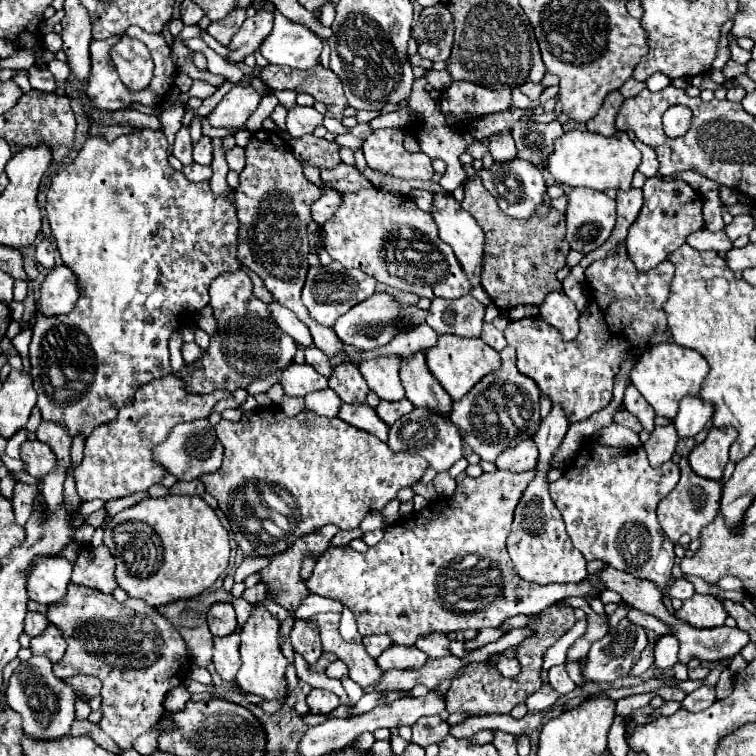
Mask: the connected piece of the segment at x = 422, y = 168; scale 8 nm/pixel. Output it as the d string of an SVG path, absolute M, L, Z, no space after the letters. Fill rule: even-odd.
M418 125L402 129L376 129L362 145L368 167L400 179L430 181L434 175L432 159L424 153L408 153L404 149L404 137L416 133Z

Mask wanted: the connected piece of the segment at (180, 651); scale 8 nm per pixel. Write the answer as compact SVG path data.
M74 583L68 585L68 593L62 601L48 605L46 617L62 631L64 641L68 643L66 655L54 665L56 677L60 677L62 671L90 673L98 677L102 681L102 721L98 725L120 749L132 749L136 737L140 737L160 721L164 713L162 701L166 693L178 687L188 675L190 659L182 635L156 607L146 605L146 601L128 599L124 603L118 603L112 595Z

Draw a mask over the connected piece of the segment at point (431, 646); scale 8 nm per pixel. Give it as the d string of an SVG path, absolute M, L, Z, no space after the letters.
M432 633L424 639L420 639L416 643L416 647L424 653L428 653L428 657L432 659L440 659L440 657L448 657L450 655L450 641L446 635L442 633Z

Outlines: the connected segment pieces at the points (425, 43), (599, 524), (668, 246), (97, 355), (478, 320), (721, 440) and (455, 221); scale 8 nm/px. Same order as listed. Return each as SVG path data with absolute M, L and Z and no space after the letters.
M436 5L436 9L422 9L412 37L418 43L418 53L430 61L446 61L450 57L454 41L452 15L446 5Z
M586 443L584 449L580 449L574 463L564 471L564 475L550 483L550 497L556 503L558 511L564 517L566 531L576 543L576 549L582 551L586 561L602 559L610 567L626 571L638 579L648 579L656 583L656 587L664 593L668 599L690 599L694 595L694 585L686 579L674 579L672 567L674 567L674 545L672 541L664 537L658 519L656 519L656 507L662 497L666 497L678 483L680 469L672 461L664 463L662 467L650 467L646 453L642 447L636 449L622 449L622 447L604 447L598 443Z
M662 177L646 179L642 187L644 204L636 223L628 229L626 251L630 261L638 271L648 271L656 267L660 261L668 259L672 251L676 251L690 233L702 229L702 197L682 179L666 181Z
M132 131L128 135L116 137L112 143L106 141L104 137L88 137L84 147L80 149L78 157L66 169L62 169L48 187L46 213L48 213L50 229L56 239L62 261L70 269L74 269L74 273L80 281L80 299L78 299L76 307L66 315L52 315L52 317L40 315L36 319L36 323L32 325L34 337L30 343L30 373L34 377L34 385L38 391L38 409L42 411L42 417L48 421L58 421L58 423L66 425L72 437L76 433L82 433L84 437L88 437L94 427L116 419L120 407L128 405L134 399L134 393L138 391L140 385L146 385L152 379L160 379L160 377L172 373L170 359L168 359L170 335L190 314L196 315L202 307L208 305L208 287L214 281L214 277L242 267L240 261L236 259L238 221L236 221L236 207L232 205L232 195L228 193L224 197L214 197L210 191L210 185L206 181L204 183L188 181L184 177L184 173L170 167L168 157L166 157L166 147L168 147L168 141L162 131Z
M470 293L460 299L434 299L426 323L436 333L454 333L460 337L480 337L486 307Z
M712 427L706 441L696 445L688 457L694 473L698 473L700 477L718 481L722 477L724 465L728 463L728 451L734 439L736 439L734 429L714 429Z
M436 195L432 215L436 215L436 223L438 223L442 241L446 241L454 249L454 255L460 261L460 265L462 265L462 269L464 269L470 285L478 287L480 285L482 267L484 267L484 241L486 241L482 227L476 223L476 219L470 217L470 213L466 213L456 203L456 199L452 195Z

